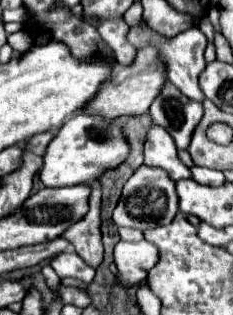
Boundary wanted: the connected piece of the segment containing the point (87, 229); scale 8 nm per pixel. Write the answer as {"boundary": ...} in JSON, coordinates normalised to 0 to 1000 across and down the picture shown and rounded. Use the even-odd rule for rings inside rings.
{"boundary":[[[382,575],[399,613],[382,632],[382,676],[279,733],[279,759],[313,771],[335,810],[348,810],[391,848],[425,848],[442,829],[442,765],[433,765],[433,587],[425,575]]]}

